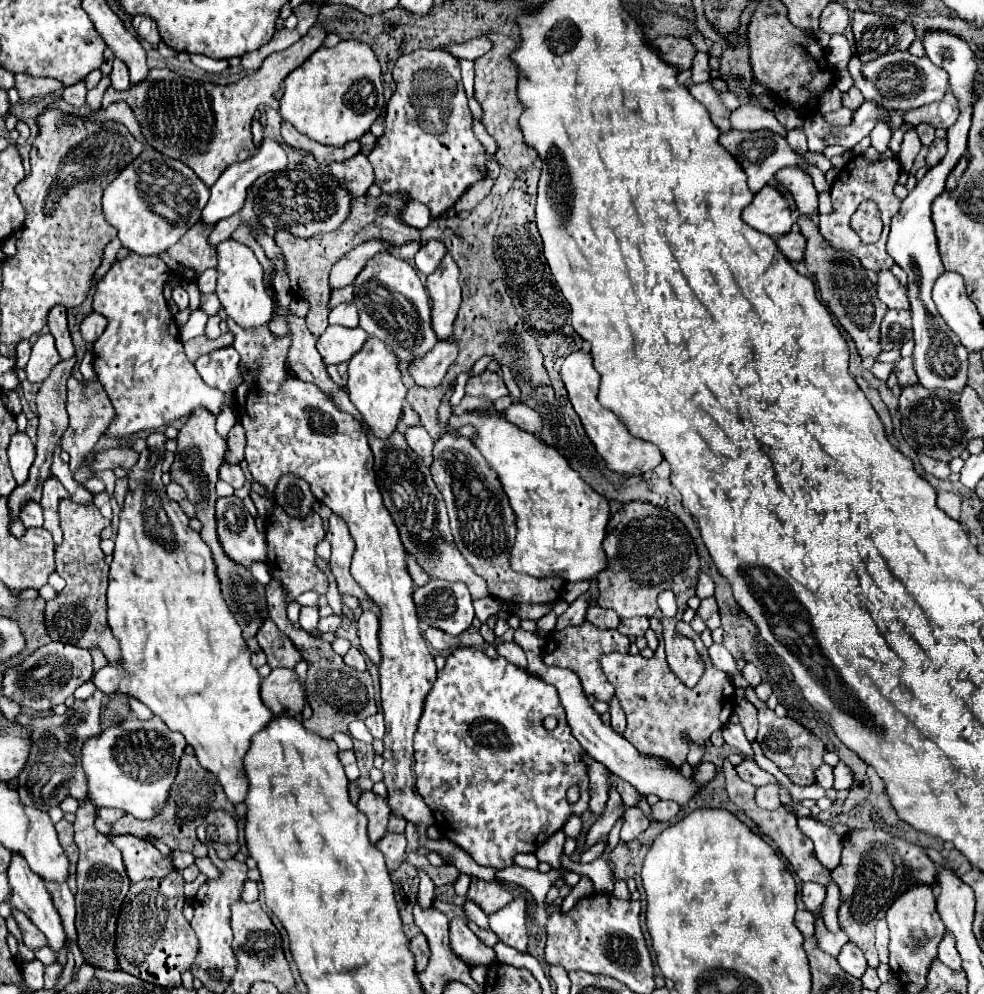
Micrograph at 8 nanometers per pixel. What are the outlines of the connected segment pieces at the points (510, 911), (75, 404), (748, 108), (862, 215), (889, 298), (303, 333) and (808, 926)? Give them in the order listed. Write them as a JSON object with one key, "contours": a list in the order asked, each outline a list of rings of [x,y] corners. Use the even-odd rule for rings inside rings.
{"contours":[[[[519,896],[511,904],[489,916],[489,928],[497,934],[499,942],[519,952],[527,952],[529,934],[525,920],[527,920],[527,906],[525,906],[525,898]]],[[[71,376],[67,380],[67,392],[69,392],[69,396],[67,396],[69,426],[63,434],[61,448],[71,456],[69,466],[71,466],[71,470],[75,470],[77,466],[83,464],[87,454],[93,450],[95,442],[101,438],[105,428],[113,422],[113,404],[111,404],[111,400],[109,400],[109,396],[107,396],[107,392],[99,380],[87,380],[85,384],[81,384]]],[[[759,104],[739,106],[737,110],[731,112],[729,120],[731,120],[733,130],[761,130],[761,128],[767,128],[767,130],[773,130],[773,132],[781,134],[783,138],[787,136],[787,130],[777,122],[775,114],[761,108]]],[[[857,210],[857,224],[855,232],[859,234],[861,242],[877,242],[881,236],[879,228],[881,220],[873,220],[873,210]]],[[[889,272],[879,274],[879,284],[877,284],[877,294],[881,302],[887,304],[887,308],[899,308],[899,310],[909,310],[909,300],[907,300],[907,288],[899,284],[899,280]]],[[[289,314],[289,328],[291,328],[291,340],[293,340],[293,344],[291,344],[289,358],[287,358],[287,370],[293,376],[297,376],[297,378],[301,378],[305,382],[317,384],[321,390],[325,390],[327,394],[333,396],[335,404],[343,412],[355,416],[355,420],[361,422],[361,416],[353,408],[353,404],[349,400],[349,394],[341,386],[333,384],[333,380],[329,378],[329,374],[325,370],[325,362],[321,360],[321,354],[315,348],[317,338],[307,330],[305,320]]],[[[799,910],[795,914],[795,926],[801,930],[803,936],[811,936],[813,934],[813,922],[815,922],[815,916],[807,910]]]]}

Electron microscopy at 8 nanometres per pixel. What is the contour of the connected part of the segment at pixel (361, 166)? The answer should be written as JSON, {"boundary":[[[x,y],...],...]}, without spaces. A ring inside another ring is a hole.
{"boundary":[[[359,152],[357,156],[353,156],[345,162],[333,162],[331,174],[351,190],[353,198],[363,196],[367,192],[367,188],[375,182],[373,168],[363,152]]]}

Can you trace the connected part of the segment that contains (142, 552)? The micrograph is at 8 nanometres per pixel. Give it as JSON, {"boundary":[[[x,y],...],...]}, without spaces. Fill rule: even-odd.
{"boundary":[[[151,432],[147,436],[147,448],[139,454],[139,462],[129,470],[129,496],[119,516],[121,522],[115,538],[113,562],[109,566],[107,590],[107,618],[121,646],[121,662],[95,672],[93,682],[103,694],[121,692],[141,700],[171,730],[181,732],[187,744],[195,748],[199,764],[215,774],[227,798],[239,804],[245,800],[249,786],[243,756],[251,736],[273,720],[273,712],[259,698],[261,678],[249,662],[251,652],[241,636],[241,628],[221,596],[209,546],[201,540],[199,532],[189,528],[189,518],[179,504],[165,494],[161,464],[165,460],[167,440],[163,432]]]}

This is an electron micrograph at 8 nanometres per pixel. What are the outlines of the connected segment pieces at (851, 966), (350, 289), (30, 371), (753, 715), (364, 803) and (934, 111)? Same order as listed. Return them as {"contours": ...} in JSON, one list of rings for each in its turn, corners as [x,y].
{"contours":[[[[851,942],[841,948],[841,952],[837,956],[837,962],[839,962],[839,966],[845,972],[849,972],[855,978],[861,978],[865,974],[865,970],[867,970],[867,962],[863,958],[863,952],[855,944],[851,944]]],[[[348,285],[341,289],[334,289],[332,291],[331,300],[329,302],[329,306],[334,308],[335,306],[345,303],[351,302],[354,298],[354,287],[353,285]]],[[[49,332],[41,334],[37,338],[37,342],[31,346],[31,358],[25,366],[27,380],[29,382],[43,382],[57,362],[59,362],[59,352],[55,348],[53,336]]],[[[739,698],[735,700],[735,714],[739,716],[739,722],[745,730],[747,740],[753,742],[757,736],[757,708],[751,702],[747,702],[745,698]]],[[[367,790],[367,792],[361,794],[361,798],[357,802],[357,808],[369,820],[369,840],[373,844],[377,844],[385,836],[387,822],[389,822],[389,816],[391,816],[391,808],[389,808],[387,800],[381,798],[381,796],[377,796],[375,792]]],[[[947,92],[941,102],[933,102],[933,104],[921,106],[917,110],[909,110],[903,120],[911,126],[927,122],[933,128],[949,128],[957,120],[957,116],[959,116],[957,98],[951,92]]]]}

